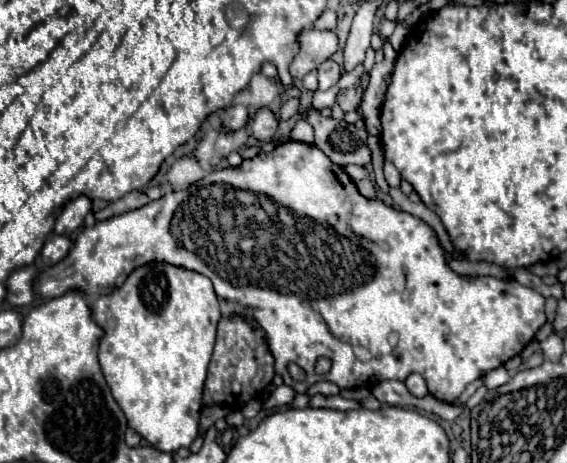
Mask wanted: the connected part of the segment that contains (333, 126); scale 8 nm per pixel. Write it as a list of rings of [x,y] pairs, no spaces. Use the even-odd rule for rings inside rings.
[[[314,108],[308,112],[306,120],[312,124],[316,140],[314,146],[320,148],[334,164],[338,166],[368,166],[370,164],[370,148],[368,148],[368,132],[358,130],[354,124],[346,124],[344,120],[324,118]]]

